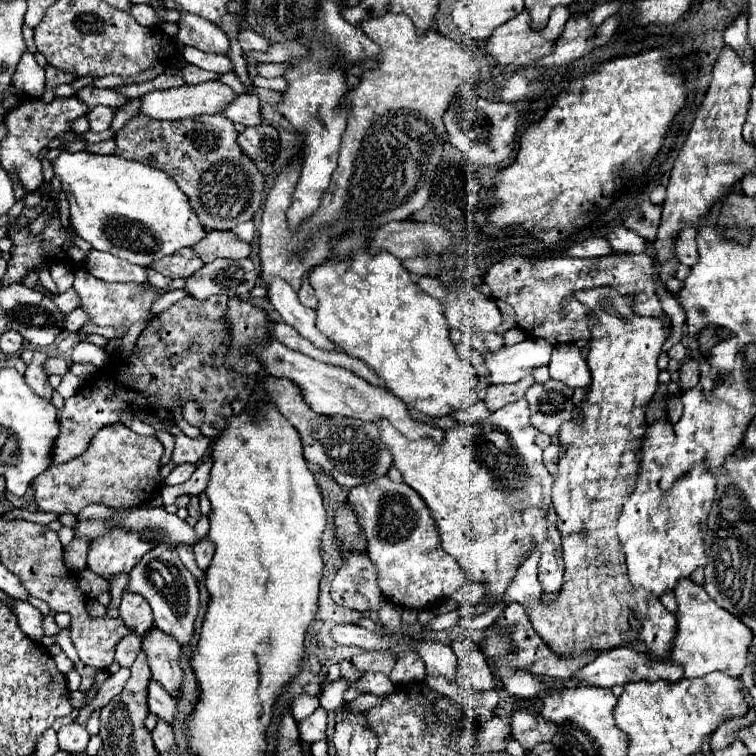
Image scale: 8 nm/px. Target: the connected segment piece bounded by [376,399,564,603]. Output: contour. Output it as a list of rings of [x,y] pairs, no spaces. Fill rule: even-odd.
[[[520,399],[520,401],[516,401],[516,403],[504,405],[502,409],[490,413],[488,419],[482,421],[482,423],[474,423],[474,425],[472,425],[472,423],[458,423],[458,425],[454,425],[452,429],[444,429],[444,437],[442,437],[440,443],[434,441],[434,439],[426,439],[426,437],[424,437],[424,439],[416,439],[416,441],[404,439],[402,433],[396,431],[396,429],[388,423],[388,419],[378,419],[376,425],[378,425],[378,429],[380,429],[380,439],[384,441],[386,449],[388,449],[388,451],[392,453],[392,457],[394,457],[394,465],[396,465],[396,467],[400,469],[400,473],[402,473],[404,483],[408,483],[408,485],[426,501],[428,509],[432,511],[432,515],[434,515],[434,519],[436,519],[436,525],[438,525],[438,531],[442,533],[442,535],[440,535],[440,541],[442,541],[444,551],[450,553],[450,555],[460,563],[460,567],[466,571],[468,579],[486,583],[486,591],[490,593],[492,601],[496,603],[496,601],[502,599],[502,595],[504,595],[508,583],[512,581],[512,575],[514,575],[514,573],[512,573],[512,567],[518,567],[518,565],[520,565],[522,555],[524,555],[526,549],[538,545],[538,549],[542,551],[542,557],[540,557],[540,563],[538,563],[538,579],[540,579],[542,589],[544,589],[544,599],[552,599],[552,597],[556,595],[556,591],[558,591],[558,587],[560,587],[560,583],[562,583],[562,575],[564,575],[562,543],[560,543],[560,533],[558,533],[556,525],[552,525],[552,523],[548,521],[548,517],[546,517],[546,515],[548,515],[548,509],[550,509],[550,505],[552,505],[552,501],[550,501],[550,489],[552,489],[554,477],[546,471],[546,467],[544,467],[544,463],[542,463],[542,449],[534,443],[534,437],[536,437],[538,431],[536,431],[536,429],[532,427],[532,423],[530,423],[530,411],[528,411],[528,401],[526,401],[526,399]]]

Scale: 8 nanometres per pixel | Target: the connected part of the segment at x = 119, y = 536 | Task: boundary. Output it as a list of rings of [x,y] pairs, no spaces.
[[[112,531],[112,535],[104,535],[100,543],[92,543],[88,569],[104,579],[128,573],[152,547],[152,543],[142,541],[130,531]]]

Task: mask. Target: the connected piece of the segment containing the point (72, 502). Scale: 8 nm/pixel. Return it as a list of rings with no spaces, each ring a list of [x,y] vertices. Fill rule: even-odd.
[[[122,423],[102,427],[88,449],[62,467],[50,467],[40,473],[34,483],[34,499],[42,511],[76,513],[88,503],[108,503],[112,507],[136,507],[150,503],[162,485],[160,441],[134,433]]]

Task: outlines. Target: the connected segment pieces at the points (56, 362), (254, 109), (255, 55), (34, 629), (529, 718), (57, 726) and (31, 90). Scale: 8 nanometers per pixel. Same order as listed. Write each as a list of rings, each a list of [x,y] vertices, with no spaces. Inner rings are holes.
[[[50,357],[44,363],[44,371],[46,371],[46,375],[60,375],[62,377],[68,371],[68,365],[62,357]]]
[[[242,93],[228,103],[222,115],[234,123],[242,125],[260,125],[260,101],[252,93]]]
[[[297,41],[278,43],[273,45],[267,52],[248,51],[244,53],[247,58],[247,70],[250,78],[257,75],[256,63],[283,63],[294,57],[308,55],[306,47]]]
[[[12,597],[12,611],[18,619],[20,629],[26,635],[32,635],[36,641],[40,641],[42,635],[44,635],[44,631],[42,631],[42,613],[36,607],[32,607],[28,601],[14,599],[14,597]]]
[[[520,705],[514,707],[510,727],[512,727],[514,739],[526,751],[530,751],[536,743],[550,741],[554,737],[554,733],[556,733],[556,725],[554,723],[544,721],[540,713],[532,711],[532,707],[520,707]]]
[[[86,699],[86,701],[84,701],[80,706],[74,707],[70,715],[56,719],[52,725],[52,728],[58,732],[63,726],[72,723],[74,719],[78,716],[80,709],[82,709],[82,707],[86,705],[86,703],[88,703],[88,699]]]
[[[24,53],[18,63],[18,69],[12,77],[12,85],[26,91],[30,97],[38,99],[44,93],[44,69],[36,63],[32,53]]]

